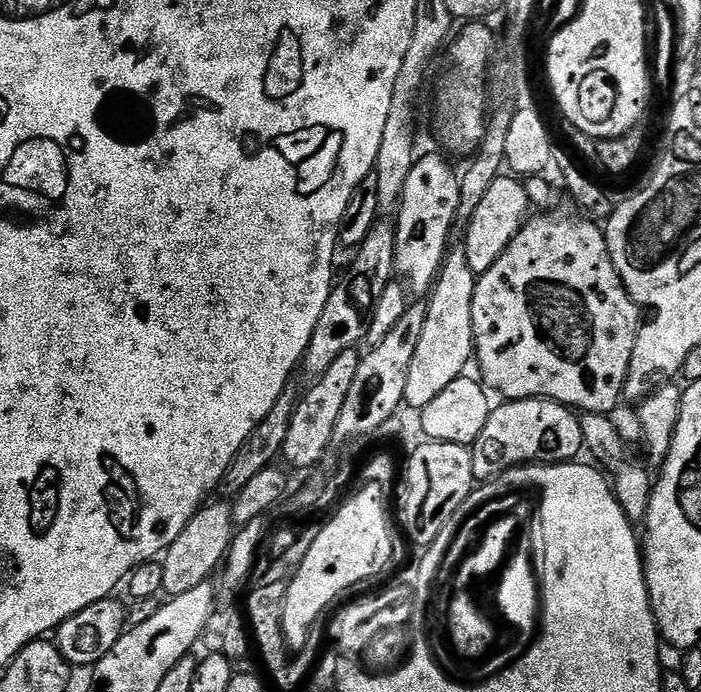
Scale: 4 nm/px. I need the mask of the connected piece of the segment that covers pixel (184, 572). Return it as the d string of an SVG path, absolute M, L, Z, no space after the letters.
M227 503L210 504L201 507L194 518L190 518L186 530L182 530L182 534L178 534L167 552L163 553L162 586L169 597L194 590L194 586L205 583L209 579L208 575L225 563L234 535L232 510Z

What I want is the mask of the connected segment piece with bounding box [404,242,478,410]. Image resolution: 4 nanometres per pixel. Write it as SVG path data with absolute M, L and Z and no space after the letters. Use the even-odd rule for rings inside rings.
M456 242L449 247L444 261L440 263L440 272L436 275L436 282L426 296L428 309L426 323L422 329L422 338L414 350L414 362L410 362L410 374L406 374L406 394L404 404L413 410L424 408L450 382L465 375L467 364L474 360L474 328L470 306L474 304L474 290L477 276L470 270L466 262L466 250L463 243Z

